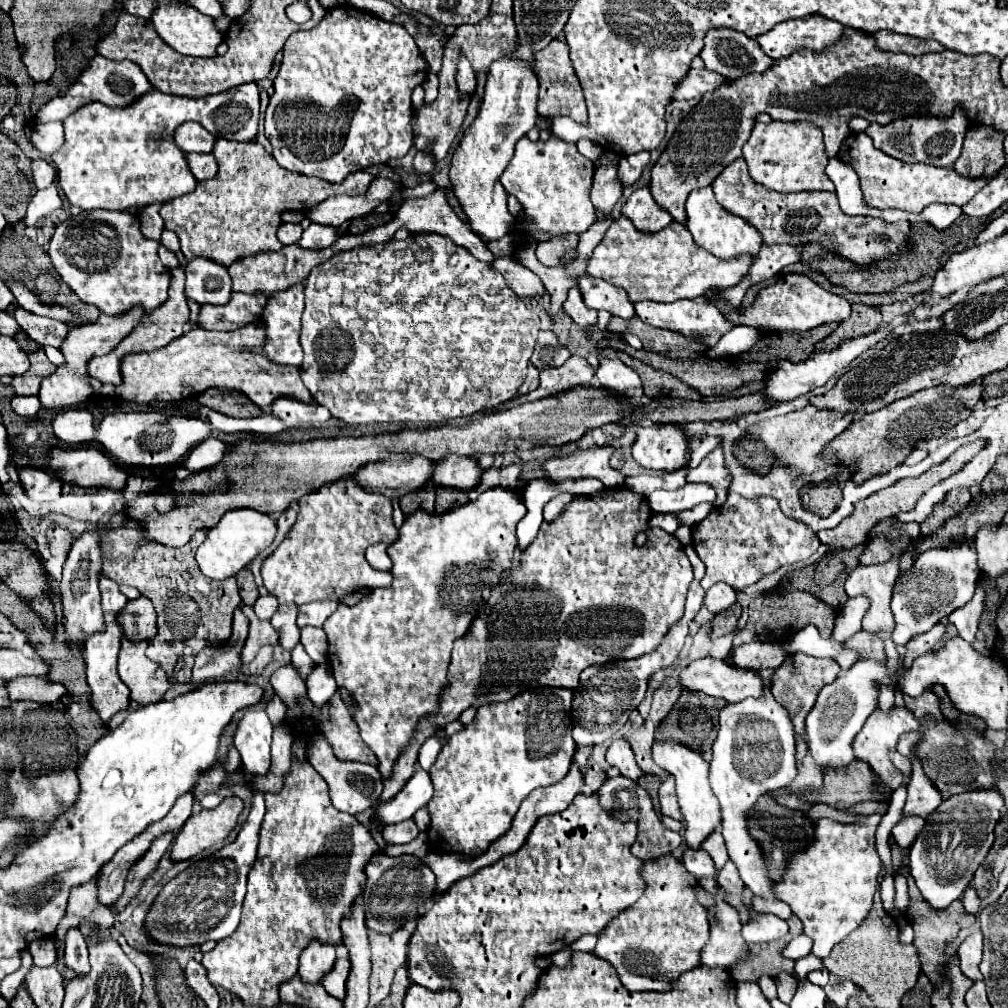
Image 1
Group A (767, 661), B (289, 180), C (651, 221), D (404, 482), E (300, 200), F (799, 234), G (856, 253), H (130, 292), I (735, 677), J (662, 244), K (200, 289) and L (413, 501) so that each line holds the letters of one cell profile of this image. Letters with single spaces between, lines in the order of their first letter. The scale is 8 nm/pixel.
A
B E
C
D
F G
H
I
J
K
L

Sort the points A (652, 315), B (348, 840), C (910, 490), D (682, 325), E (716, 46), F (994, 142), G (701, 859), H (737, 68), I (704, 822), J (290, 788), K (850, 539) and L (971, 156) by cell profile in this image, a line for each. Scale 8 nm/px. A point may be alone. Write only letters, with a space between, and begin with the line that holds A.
A D
B J
C K
E H
F L
G
I

